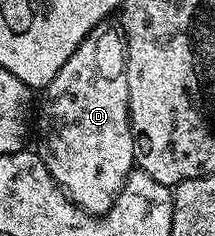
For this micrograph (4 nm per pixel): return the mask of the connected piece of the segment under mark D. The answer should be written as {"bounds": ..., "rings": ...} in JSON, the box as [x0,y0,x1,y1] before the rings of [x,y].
{"bounds":[34,22,136,218],"rings":[[[105,22],[98,25],[66,58],[62,70],[39,93],[38,107],[34,112],[34,151],[40,161],[50,170],[50,178],[69,200],[84,212],[99,218],[110,210],[116,196],[122,190],[126,178],[134,171],[136,155],[132,123],[128,117],[128,87],[126,86],[126,62],[128,46],[124,43],[121,25]]]}

